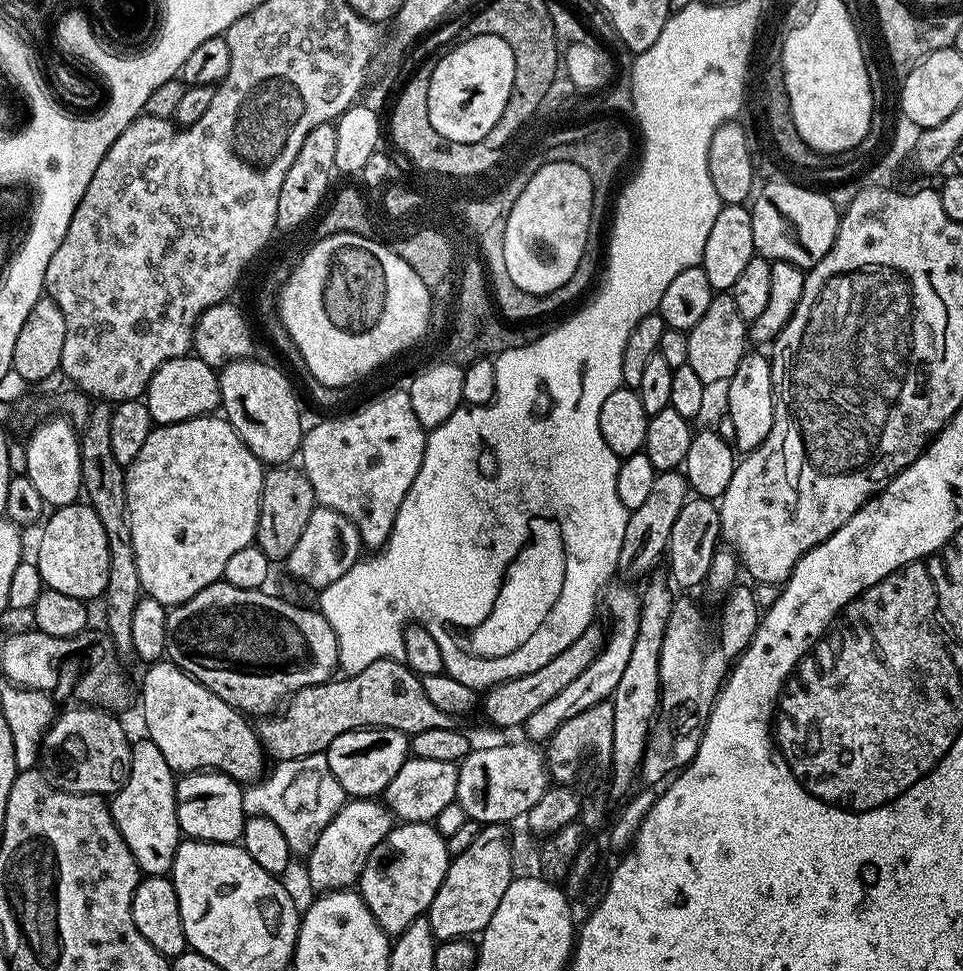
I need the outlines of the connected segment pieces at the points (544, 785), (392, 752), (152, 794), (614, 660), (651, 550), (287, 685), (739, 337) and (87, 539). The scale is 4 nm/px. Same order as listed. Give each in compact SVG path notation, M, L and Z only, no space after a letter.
M535 743L504 744L501 748L480 748L468 753L465 760L461 760L458 767L458 790L456 791L456 803L465 811L467 819L475 820L477 824L502 824L507 825L508 820L516 820L523 817L542 798L544 791L550 786L548 765L543 751L540 752Z
M359 728L346 734L338 734L327 750L330 770L341 783L349 797L376 798L389 782L402 770L410 756L410 740L404 733L389 728Z
M141 738L132 744L128 781L111 797L110 807L114 822L144 876L168 876L172 871L182 839L176 817L176 781L171 766L162 758L162 750L152 740Z
M613 583L607 589L602 600L603 607L604 604L608 607L608 616L612 619L612 629L610 627L607 629L603 650L585 672L578 674L578 678L574 678L574 682L570 682L566 690L561 690L558 698L550 698L546 706L542 706L536 713L530 714L530 718L526 718L522 728L523 731L528 731L529 741L547 742L551 740L558 726L562 726L562 722L574 718L574 714L582 714L582 710L590 710L590 706L598 706L602 701L609 699L615 687L618 686L618 682L621 681L622 674L629 665L630 652L634 649L635 638L638 637L641 593L627 588L627 586L632 587L627 583L624 583L625 585L615 584Z
M683 471L657 472L646 503L638 506L638 510L628 513L626 538L622 538L622 554L618 558L618 572L621 577L629 576L624 577L629 581L636 580L639 576L647 577L656 568L654 566L659 560L661 563L662 557L668 551L670 530L674 530L674 521L689 498L690 489Z
M223 582L206 586L206 590L168 612L166 646L167 659L206 686L206 690L218 694L222 702L245 714L275 713L295 692L306 686L327 684L337 675L336 663L340 660L342 648L330 622L326 622L319 610L312 609L311 612L308 608L299 608L288 600L271 596L268 590L242 590Z
M731 294L713 295L710 307L706 314L702 314L698 326L694 326L687 333L690 342L687 364L694 370L694 374L698 374L698 378L702 378L706 386L723 385L728 381L738 370L749 347L747 344L750 344L749 325L742 318L742 314L738 314L738 306Z
M77 502L57 508L43 521L40 530L40 545L36 548L34 559L38 574L42 574L44 579L44 587L58 590L58 594L70 594L70 598L85 602L92 602L95 596L96 599L103 597L110 574L110 550L106 546L106 530L102 530L102 522L98 522L98 514L94 514L91 506L87 502Z

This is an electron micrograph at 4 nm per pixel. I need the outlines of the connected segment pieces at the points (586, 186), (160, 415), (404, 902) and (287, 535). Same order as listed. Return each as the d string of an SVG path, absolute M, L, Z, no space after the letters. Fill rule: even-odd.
M574 162L542 163L528 177L524 189L515 193L516 201L510 210L510 218L506 218L506 270L514 286L536 296L547 295L561 287L574 270L578 270L578 262L586 246L594 185L590 174L586 174L582 166L574 166Z
M195 354L170 358L154 370L148 390L142 397L150 410L153 425L177 424L190 418L215 413L220 408L220 377L217 369L211 368Z
M401 823L370 854L358 881L360 897L384 932L399 934L427 913L434 894L438 894L438 886L446 878L449 863L447 839L435 823Z
M272 466L264 474L254 543L273 562L287 561L294 546L298 546L298 538L302 538L302 530L306 530L306 522L310 522L310 514L318 506L314 486L310 486L306 474L299 467L292 467Z

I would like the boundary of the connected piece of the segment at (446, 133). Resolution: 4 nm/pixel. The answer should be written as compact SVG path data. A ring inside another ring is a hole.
M472 34L461 42L457 48L452 48L447 53L441 55L438 66L434 66L434 74L430 78L430 98L428 105L430 106L430 126L434 126L434 130L438 130L438 134L442 134L442 138L449 143L462 142L463 144L479 144L484 141L486 134L490 130L494 130L494 126L498 126L498 118L502 118L502 110L506 110L506 102L510 102L510 90L514 86L514 53L510 46L506 46L506 42L502 38L487 34Z

